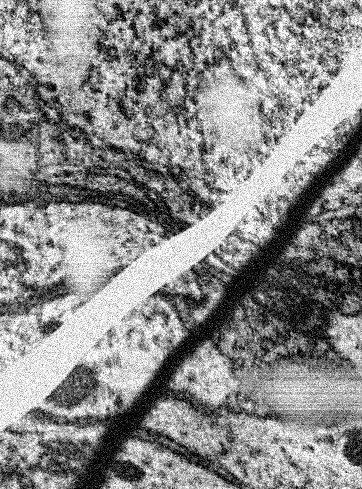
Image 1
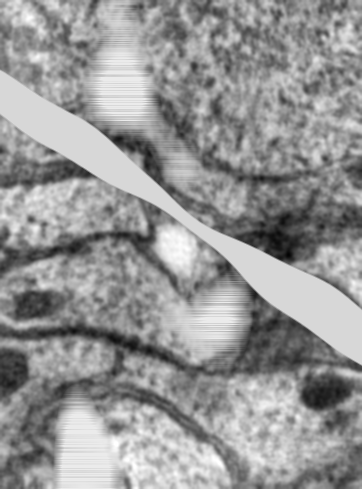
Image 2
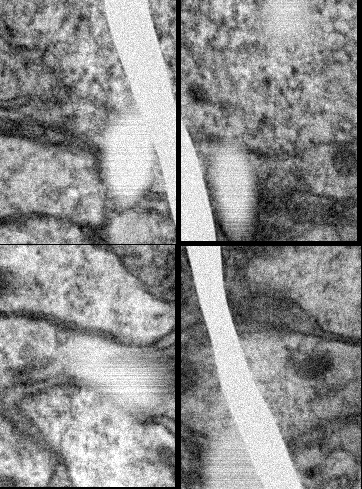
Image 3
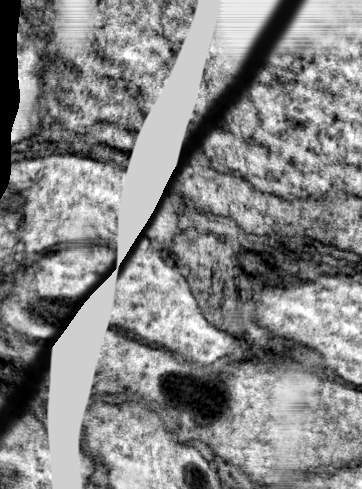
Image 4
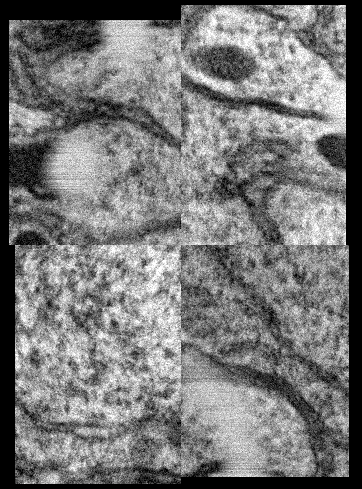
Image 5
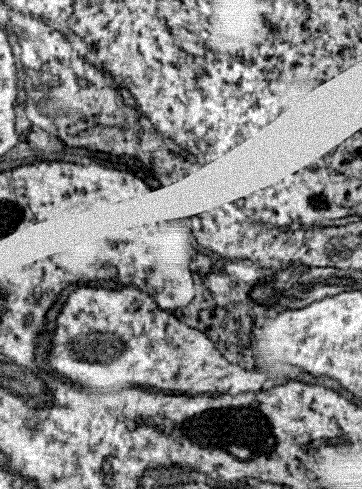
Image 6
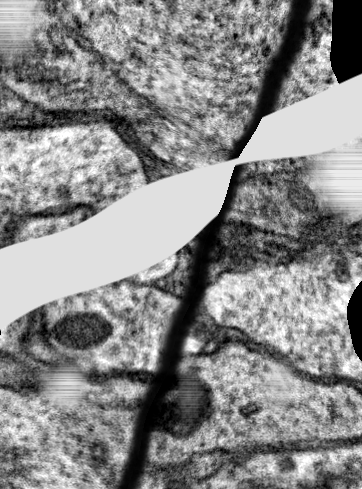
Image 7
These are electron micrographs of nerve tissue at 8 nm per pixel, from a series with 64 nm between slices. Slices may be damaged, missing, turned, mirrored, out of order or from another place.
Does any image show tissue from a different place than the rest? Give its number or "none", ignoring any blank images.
none

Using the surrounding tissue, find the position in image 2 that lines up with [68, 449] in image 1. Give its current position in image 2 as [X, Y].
[10, 361]

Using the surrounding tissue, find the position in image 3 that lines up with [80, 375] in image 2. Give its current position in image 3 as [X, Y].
[24, 358]

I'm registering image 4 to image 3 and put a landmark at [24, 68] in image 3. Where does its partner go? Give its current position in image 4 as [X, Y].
[107, 97]

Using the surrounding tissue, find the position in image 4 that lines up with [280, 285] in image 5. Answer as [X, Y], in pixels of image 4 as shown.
[153, 59]

